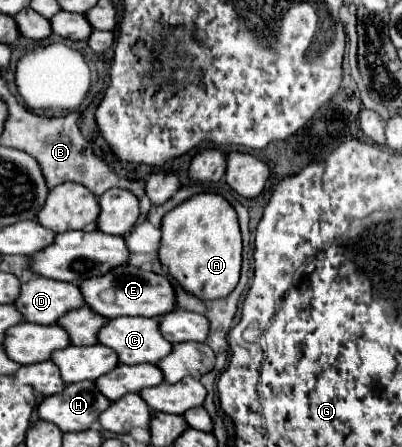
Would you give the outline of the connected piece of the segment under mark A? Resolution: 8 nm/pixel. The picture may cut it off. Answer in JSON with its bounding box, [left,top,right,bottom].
[159,193,243,301]

